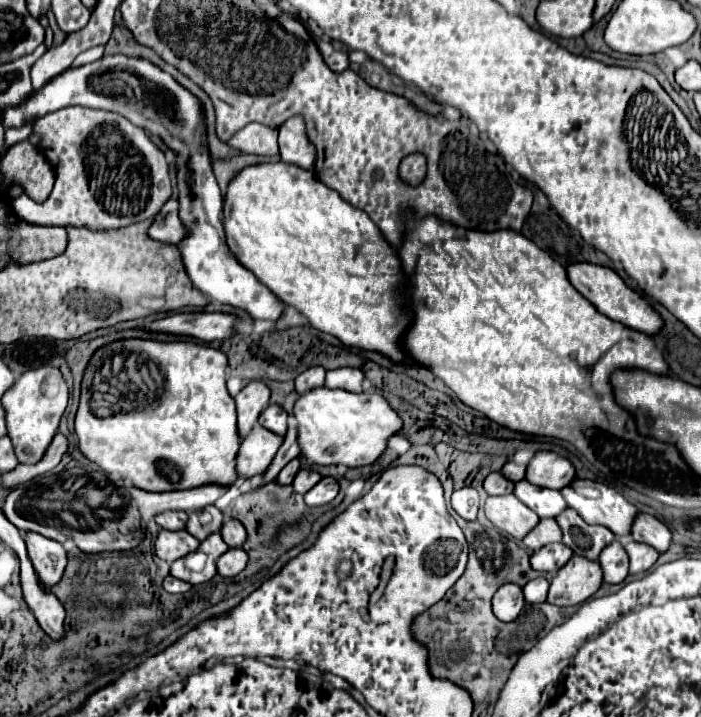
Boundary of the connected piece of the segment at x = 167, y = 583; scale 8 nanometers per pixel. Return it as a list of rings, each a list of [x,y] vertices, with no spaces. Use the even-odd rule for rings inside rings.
[[[167,575],[163,579],[163,589],[169,591],[169,593],[185,593],[185,591],[191,589],[191,585],[185,583],[185,581],[181,581],[181,579],[175,579],[173,575]]]

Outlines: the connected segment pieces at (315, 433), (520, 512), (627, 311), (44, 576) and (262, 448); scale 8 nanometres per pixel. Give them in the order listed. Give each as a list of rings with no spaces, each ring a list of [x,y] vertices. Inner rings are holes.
[[[311,389],[295,401],[297,443],[301,453],[319,465],[361,467],[373,463],[385,449],[387,439],[401,429],[399,415],[377,393],[349,393],[343,389]]]
[[[515,495],[487,497],[485,515],[497,529],[505,531],[515,539],[523,539],[539,523],[537,513],[517,501]]]
[[[575,263],[575,265],[567,265],[567,277],[569,283],[583,295],[587,297],[599,313],[607,315],[613,321],[619,321],[631,329],[643,331],[647,335],[657,333],[663,325],[661,317],[651,309],[649,301],[643,299],[641,295],[637,295],[633,289],[629,289],[625,285],[625,281],[611,269],[611,267],[603,267],[603,265],[591,265],[591,263]]]
[[[25,533],[25,543],[29,551],[29,559],[41,579],[41,583],[51,589],[63,575],[67,557],[65,549],[59,541],[41,537],[39,533]]]
[[[261,425],[253,427],[253,433],[249,433],[249,437],[241,439],[241,447],[237,453],[237,475],[239,475],[239,483],[247,477],[253,475],[261,475],[271,459],[275,457],[279,445],[283,443],[283,437],[263,429]]]

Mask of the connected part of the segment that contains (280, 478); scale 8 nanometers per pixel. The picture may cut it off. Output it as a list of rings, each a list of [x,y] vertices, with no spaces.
[[[293,459],[293,461],[289,461],[289,463],[281,469],[281,473],[277,475],[275,481],[277,481],[279,485],[291,485],[297,471],[299,471],[299,459]]]

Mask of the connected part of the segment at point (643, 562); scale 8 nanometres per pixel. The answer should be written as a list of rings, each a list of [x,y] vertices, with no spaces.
[[[635,541],[627,543],[627,545],[625,545],[625,551],[627,551],[629,559],[631,559],[631,569],[629,569],[631,575],[645,573],[647,569],[653,567],[653,563],[655,563],[657,557],[659,557],[659,551],[657,551],[657,549],[649,547],[649,545],[645,545],[645,543],[635,543]]]

